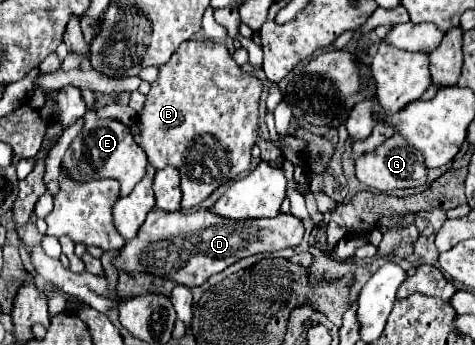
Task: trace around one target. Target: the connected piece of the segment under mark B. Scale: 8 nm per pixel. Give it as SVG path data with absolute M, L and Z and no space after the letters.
M213 40L183 42L171 56L171 60L159 68L159 76L155 82L151 82L151 90L147 94L143 110L135 118L139 134L133 134L133 140L145 150L147 160L155 170L161 170L165 166L175 166L179 170L183 210L199 206L213 190L239 178L243 172L249 170L251 148L255 146L259 134L257 116L261 90L263 82L247 74L233 62L225 42Z

